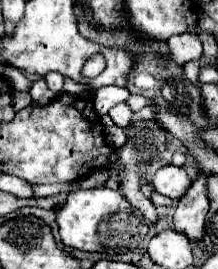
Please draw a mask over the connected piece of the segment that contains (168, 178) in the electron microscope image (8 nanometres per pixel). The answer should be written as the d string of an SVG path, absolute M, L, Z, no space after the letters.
M165 165L161 167L155 175L151 185L155 187L155 191L159 191L161 195L169 197L169 199L179 199L185 195L185 191L189 189L189 177L183 171L183 167L177 165Z

